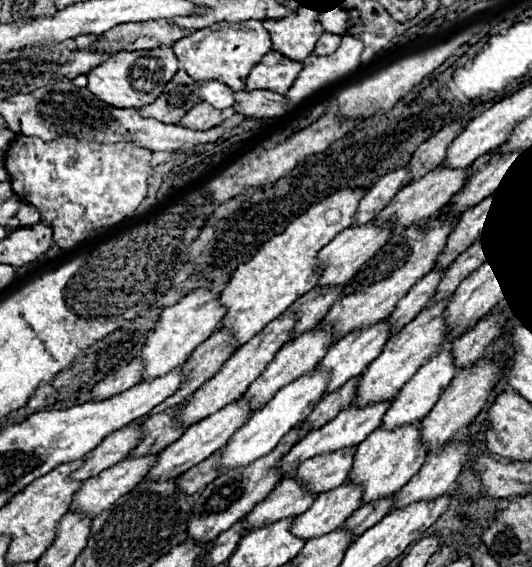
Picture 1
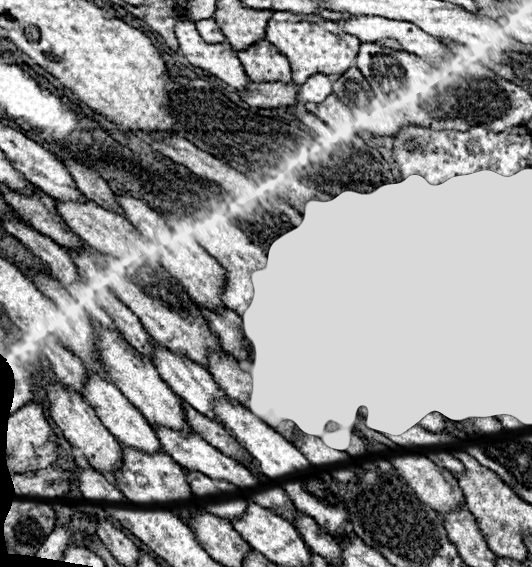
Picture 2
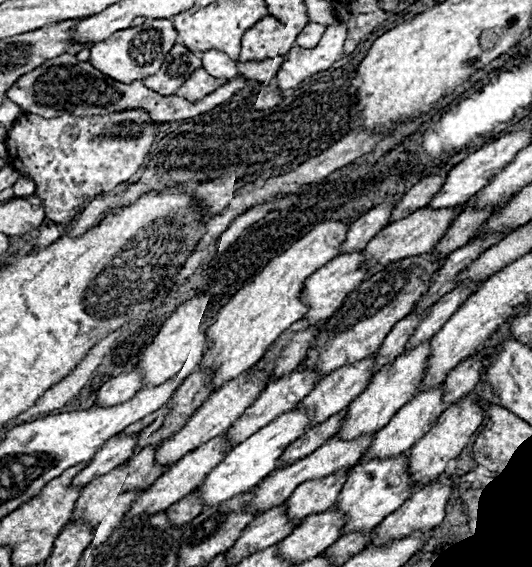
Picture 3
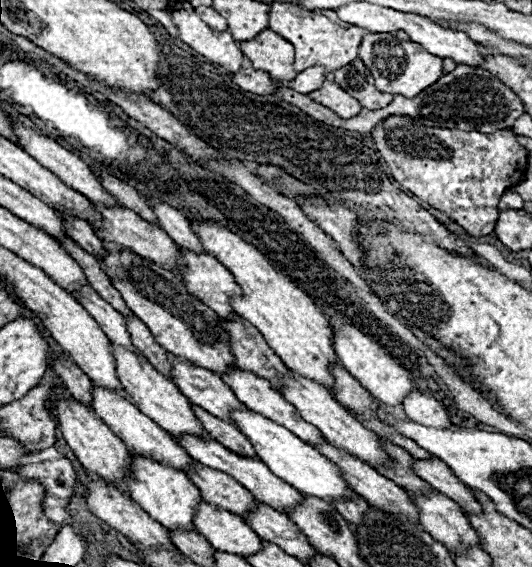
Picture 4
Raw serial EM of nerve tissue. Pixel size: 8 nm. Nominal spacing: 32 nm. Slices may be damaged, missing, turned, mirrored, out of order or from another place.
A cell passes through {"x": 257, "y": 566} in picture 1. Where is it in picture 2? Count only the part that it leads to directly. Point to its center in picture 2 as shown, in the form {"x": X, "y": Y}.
{"x": 275, "y": 538}

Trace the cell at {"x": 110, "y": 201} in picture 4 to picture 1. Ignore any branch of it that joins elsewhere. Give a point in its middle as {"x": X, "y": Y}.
{"x": 482, "y": 133}

